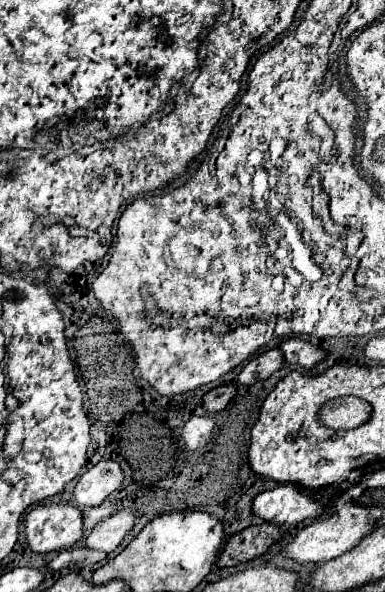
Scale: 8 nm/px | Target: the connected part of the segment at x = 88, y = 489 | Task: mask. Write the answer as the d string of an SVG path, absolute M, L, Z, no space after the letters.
M99 461L85 471L75 485L75 501L79 507L101 505L109 493L113 493L123 481L123 471L115 461Z

